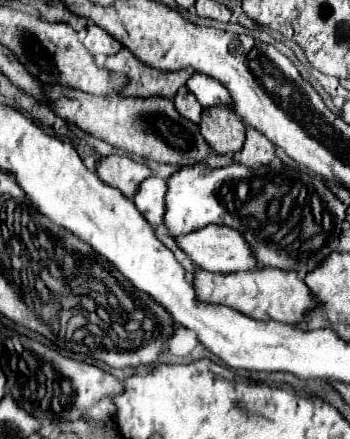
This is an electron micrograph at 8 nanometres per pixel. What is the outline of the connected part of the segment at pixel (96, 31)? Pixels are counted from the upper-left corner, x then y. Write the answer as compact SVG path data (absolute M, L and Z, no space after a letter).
M97 24L87 26L87 36L85 36L85 48L93 54L93 56L111 56L119 52L119 42L115 38L109 38L109 34L105 34L105 30L101 30Z

